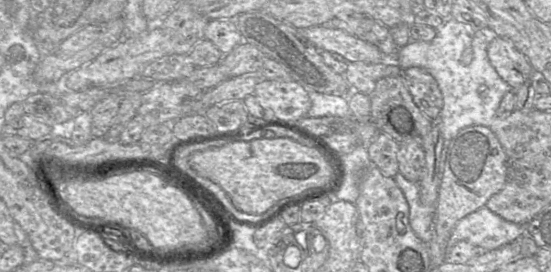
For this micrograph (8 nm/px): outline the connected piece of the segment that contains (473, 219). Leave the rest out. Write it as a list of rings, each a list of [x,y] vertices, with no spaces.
[[[484,206],[456,223],[447,243],[448,253],[458,241],[467,241],[481,251],[490,251],[524,235],[525,225],[507,221]]]

